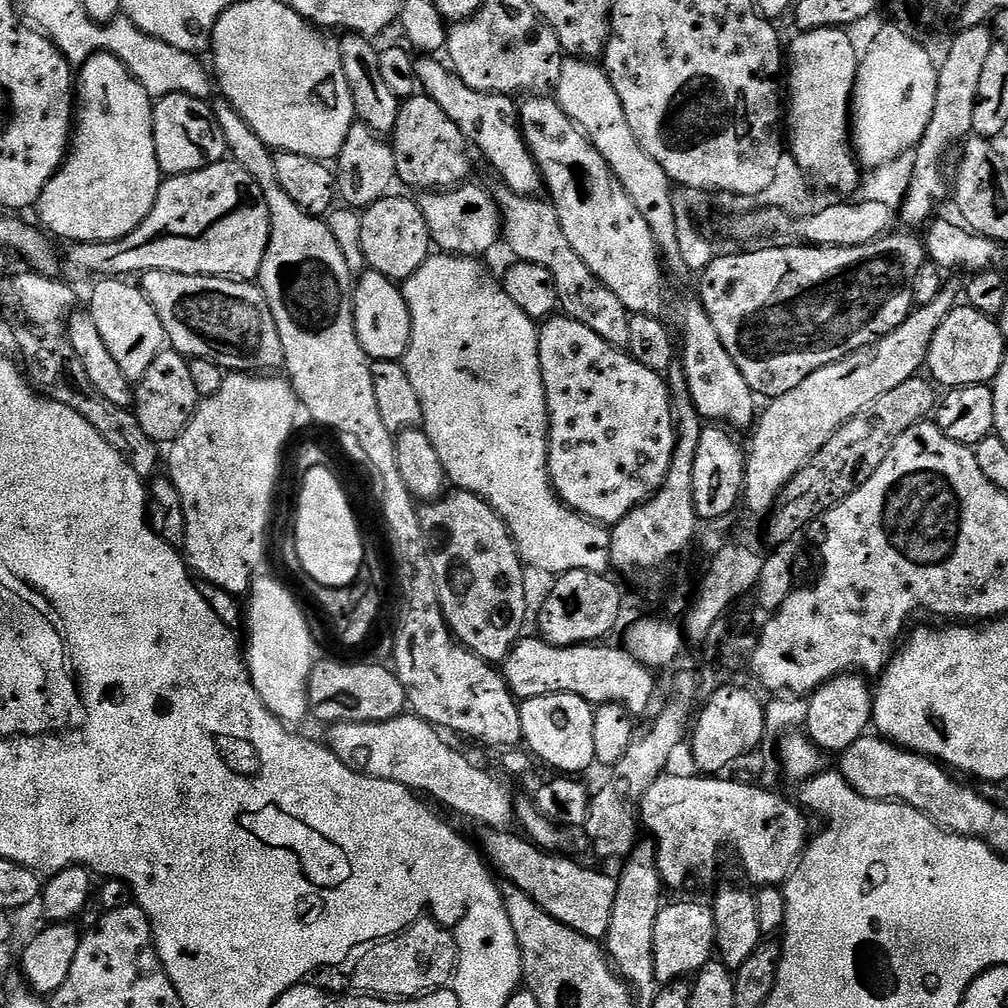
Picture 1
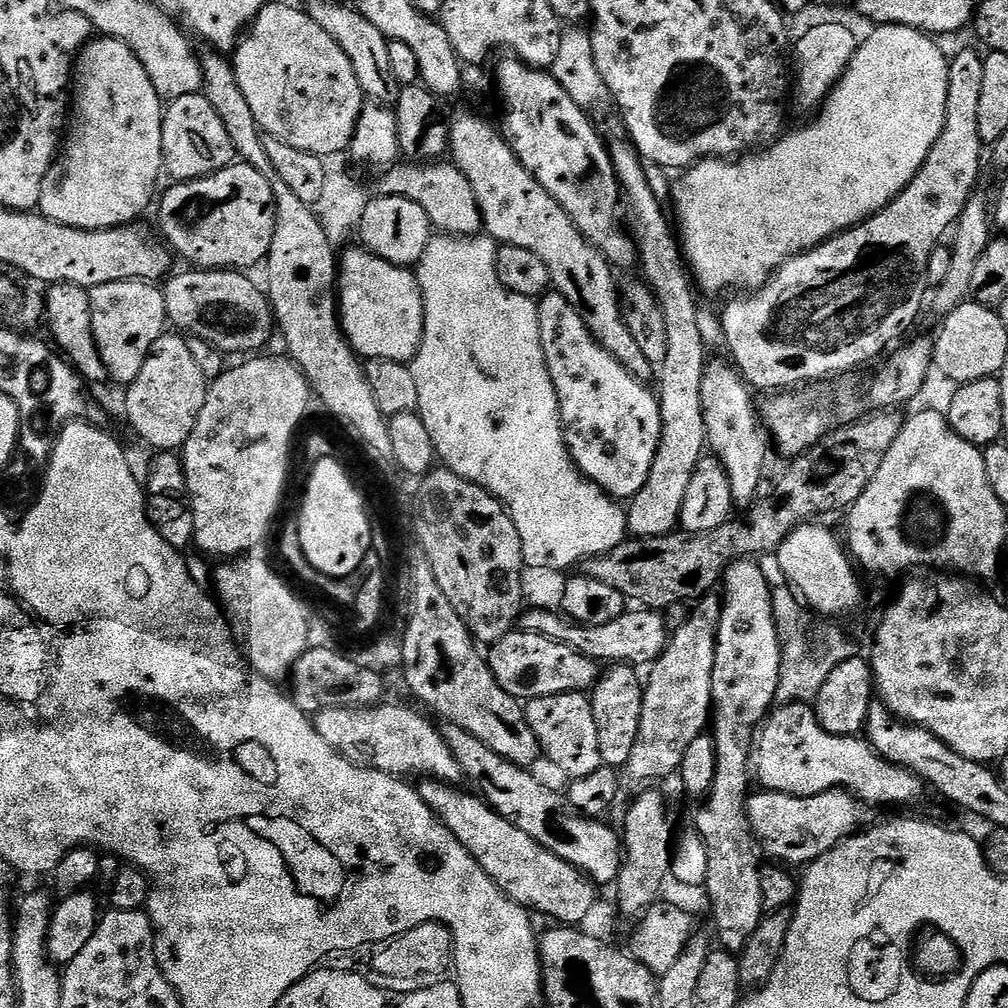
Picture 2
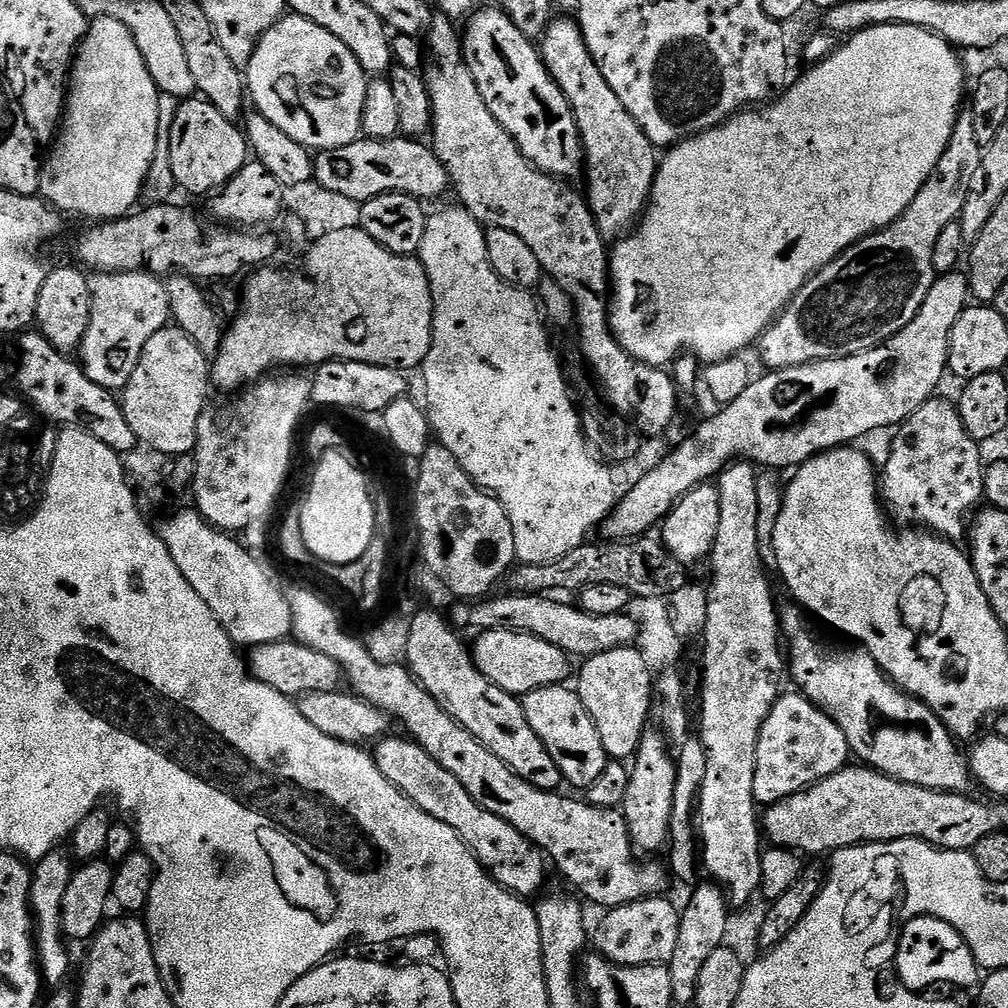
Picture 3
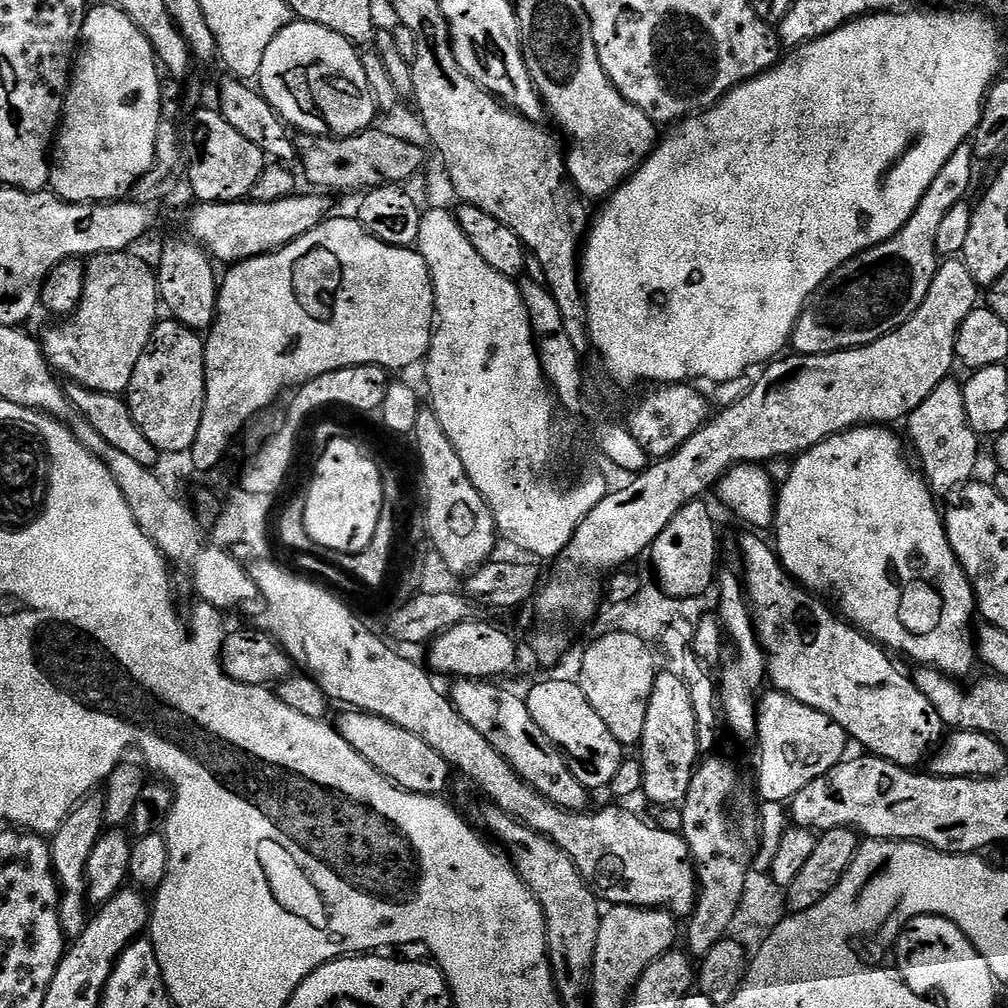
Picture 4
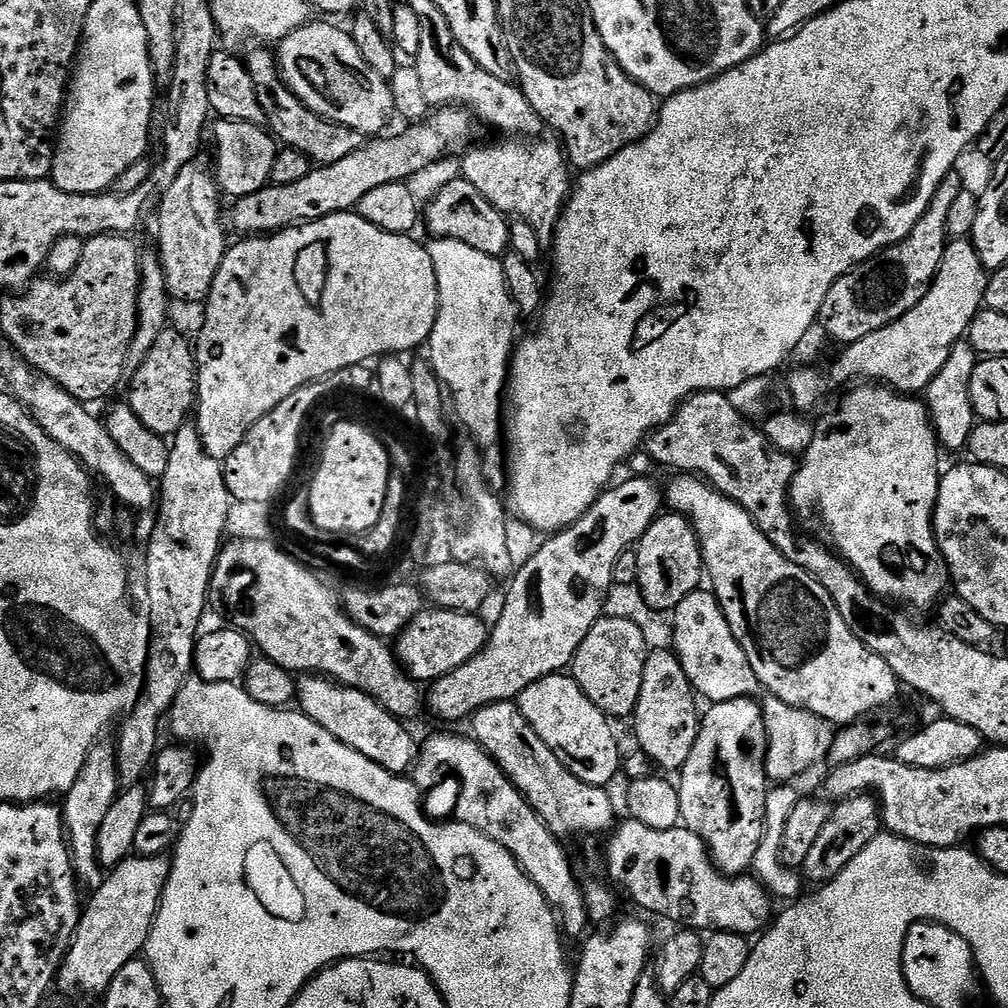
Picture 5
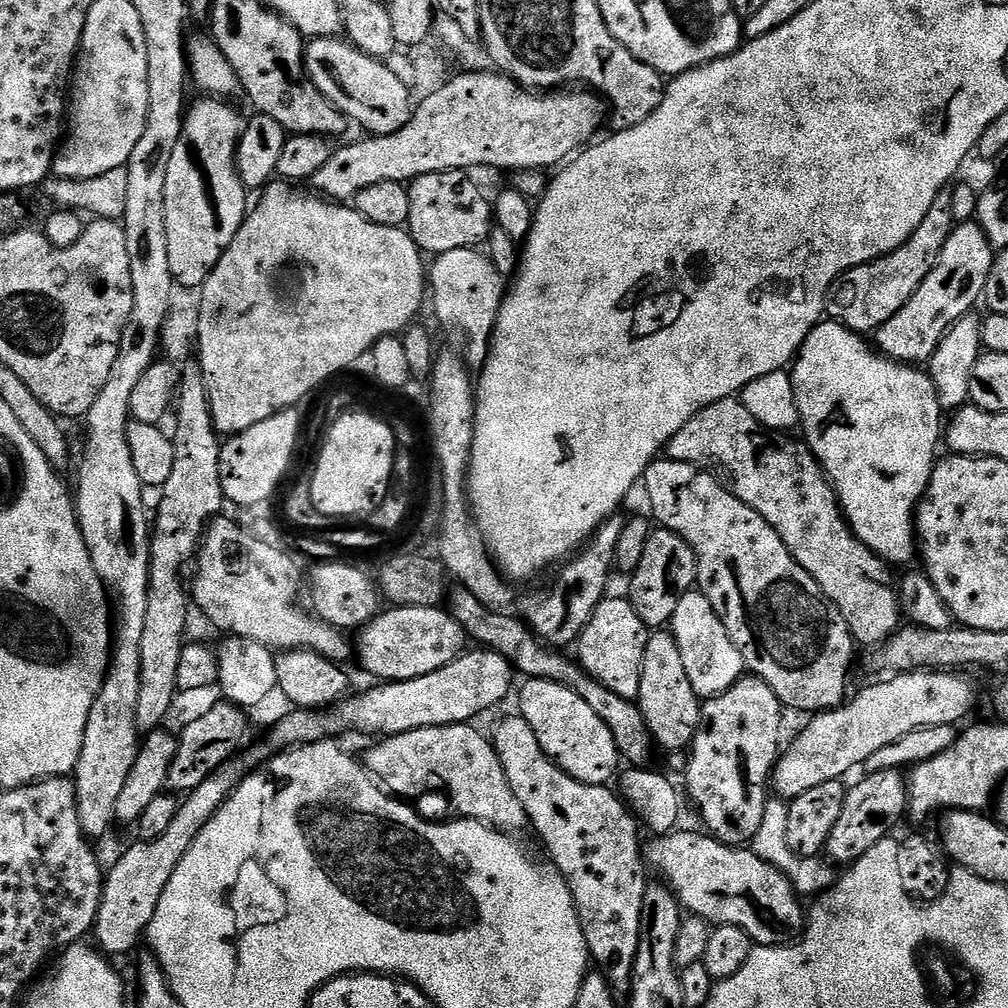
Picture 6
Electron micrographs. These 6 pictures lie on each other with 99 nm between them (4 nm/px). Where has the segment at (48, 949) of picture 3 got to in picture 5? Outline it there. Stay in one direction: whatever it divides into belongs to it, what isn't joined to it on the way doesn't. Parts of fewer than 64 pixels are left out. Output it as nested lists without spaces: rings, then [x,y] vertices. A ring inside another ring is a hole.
[[[98,742],[88,751],[88,757],[82,766],[82,774],[78,774],[78,782],[74,782],[74,786],[63,797],[64,804],[62,803],[64,830],[68,841],[68,850],[72,853],[72,866],[76,869],[77,881],[84,886],[89,884],[89,889],[92,890],[99,886],[102,879],[102,869],[98,858],[98,830],[102,827],[106,813],[121,791],[118,770],[116,769],[116,749],[111,743],[109,745],[104,743]]]

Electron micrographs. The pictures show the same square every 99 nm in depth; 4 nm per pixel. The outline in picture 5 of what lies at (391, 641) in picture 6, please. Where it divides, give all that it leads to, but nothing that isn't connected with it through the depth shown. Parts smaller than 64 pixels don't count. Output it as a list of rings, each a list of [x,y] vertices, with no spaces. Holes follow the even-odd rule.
[[[425,610],[414,618],[414,622],[410,622],[408,629],[401,632],[395,641],[396,658],[408,675],[417,682],[431,682],[442,678],[458,670],[458,666],[470,662],[470,658],[474,658],[484,649],[490,628],[487,623],[484,625],[480,618],[479,615],[466,612]]]

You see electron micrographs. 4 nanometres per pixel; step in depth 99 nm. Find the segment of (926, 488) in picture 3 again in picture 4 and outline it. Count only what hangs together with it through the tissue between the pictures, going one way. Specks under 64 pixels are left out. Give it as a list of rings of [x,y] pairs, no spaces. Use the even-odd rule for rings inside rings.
[[[949,378],[934,386],[930,398],[926,398],[918,410],[907,416],[907,424],[907,439],[910,444],[912,439],[916,447],[915,459],[918,464],[920,459],[922,475],[937,493],[948,492],[951,488],[959,489],[975,477],[972,475],[976,472],[976,459],[980,456],[982,440],[966,418],[966,398],[959,379]]]

